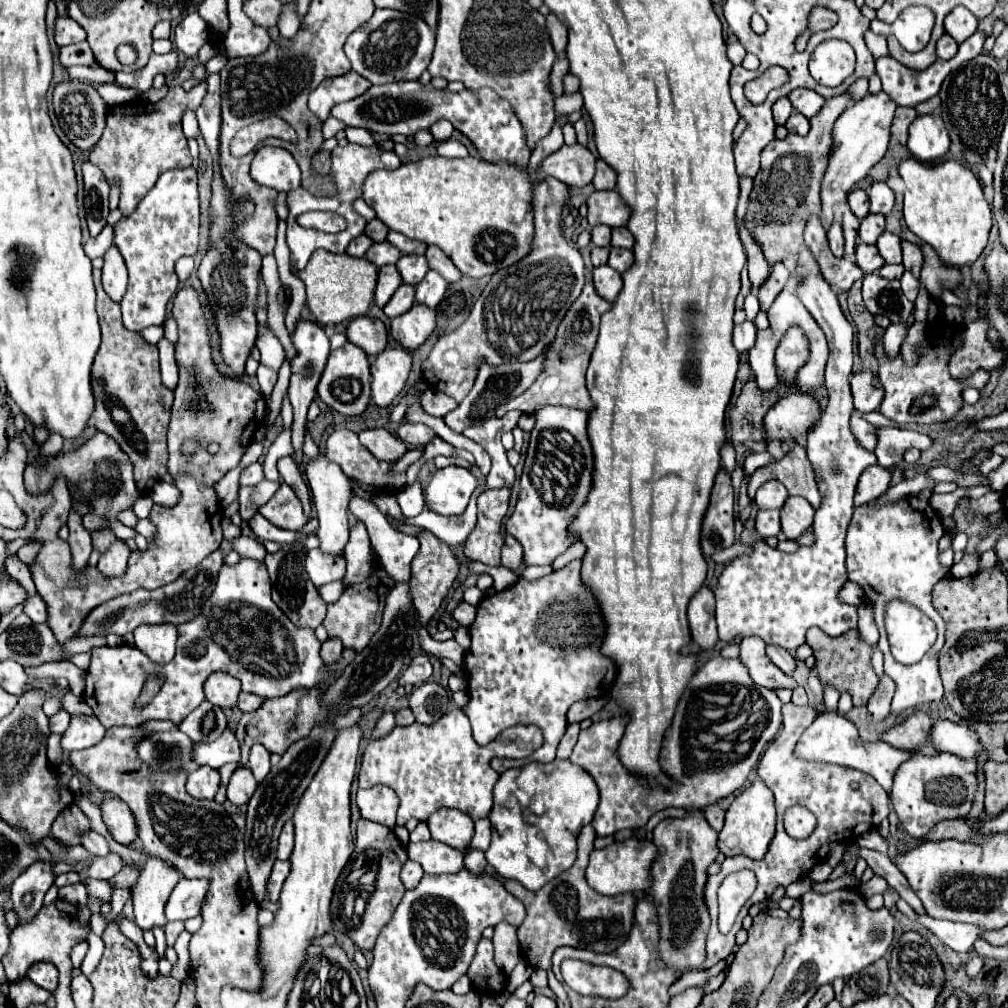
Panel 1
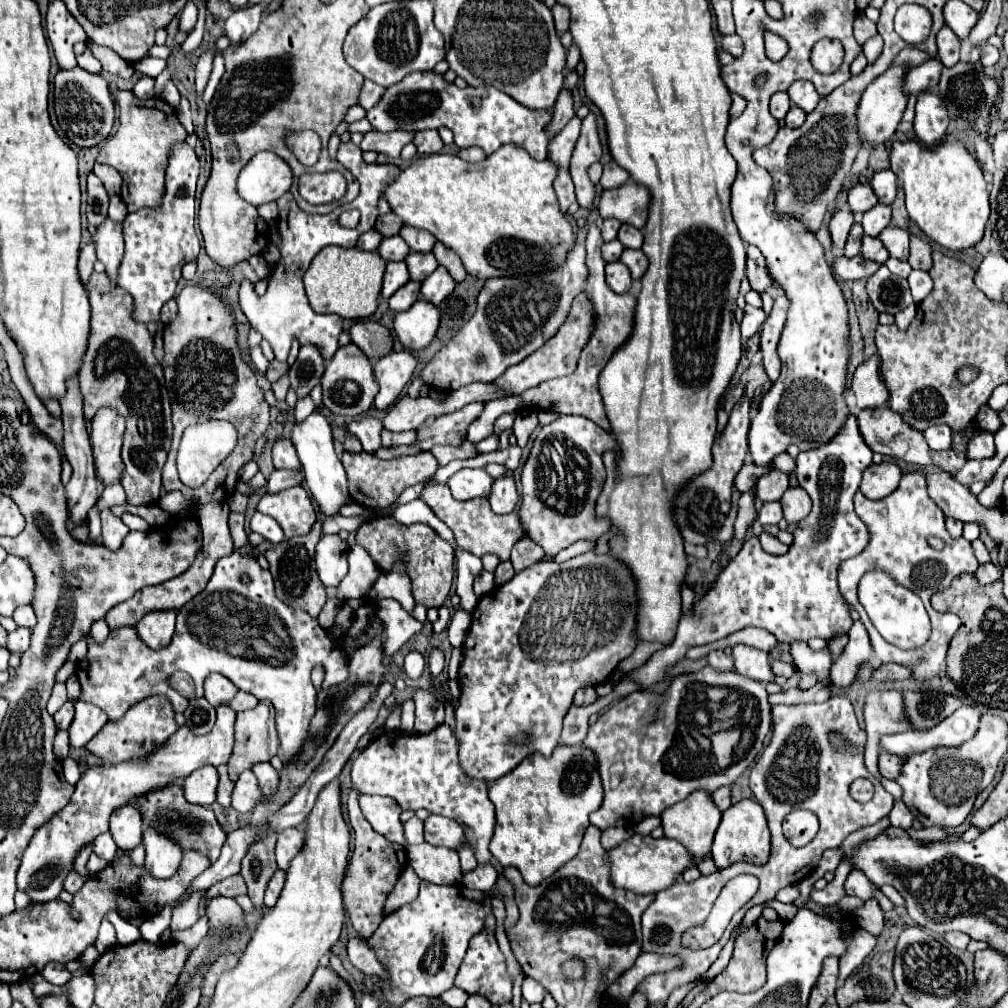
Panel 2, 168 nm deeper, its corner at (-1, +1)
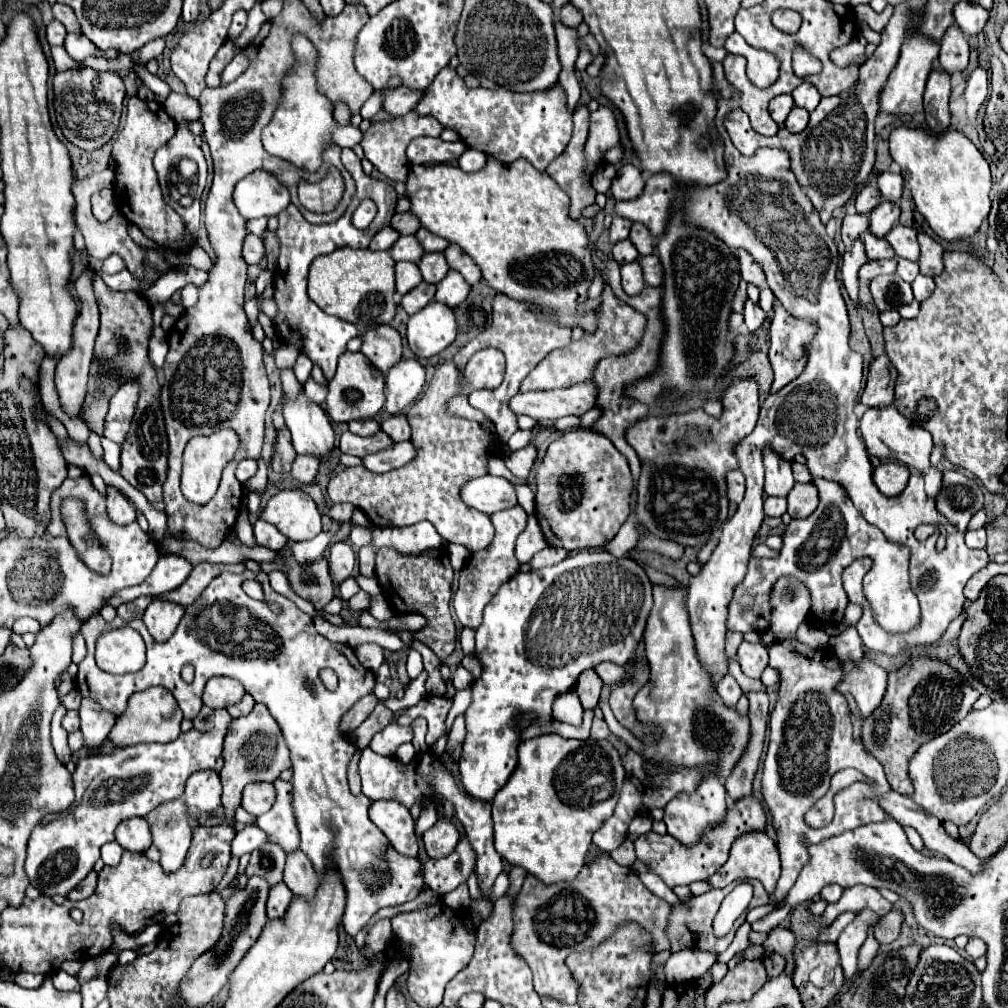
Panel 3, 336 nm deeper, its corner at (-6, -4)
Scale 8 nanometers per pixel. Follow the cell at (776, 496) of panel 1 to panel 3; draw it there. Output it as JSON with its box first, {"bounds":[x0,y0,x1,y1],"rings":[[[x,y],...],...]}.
{"bounds":[765,449,793,497],"rings":[[[771,449],[765,451],[765,493],[775,497],[787,497],[793,489],[793,473],[791,463],[779,459]]]}

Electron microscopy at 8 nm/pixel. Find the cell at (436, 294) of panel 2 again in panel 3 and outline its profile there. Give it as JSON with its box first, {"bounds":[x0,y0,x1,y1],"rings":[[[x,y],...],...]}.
{"bounds":[435,271,469,307],"rings":[[[449,271],[445,275],[443,281],[437,283],[437,293],[435,293],[435,301],[441,301],[449,307],[457,307],[465,301],[465,297],[469,295],[469,285],[465,283],[465,279],[461,277],[461,273],[457,271]]]}

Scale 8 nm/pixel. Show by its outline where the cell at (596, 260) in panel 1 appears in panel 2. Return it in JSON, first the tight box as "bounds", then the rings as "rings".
{"bounds":[602,240,624,262],"rings":[[[612,240],[602,246],[602,256],[606,262],[616,262],[616,260],[620,260],[622,250],[624,250],[624,246],[620,244],[620,240]]]}

